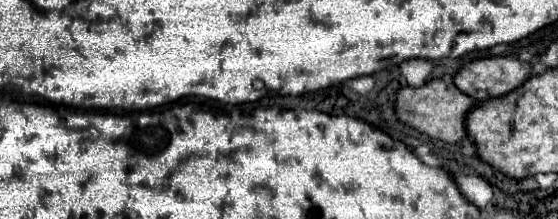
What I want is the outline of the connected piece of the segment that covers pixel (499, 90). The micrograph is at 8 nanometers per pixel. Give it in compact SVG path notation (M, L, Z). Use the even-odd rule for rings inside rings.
M482 57L466 63L456 75L454 85L470 99L482 101L506 95L530 75L530 65L516 57Z

